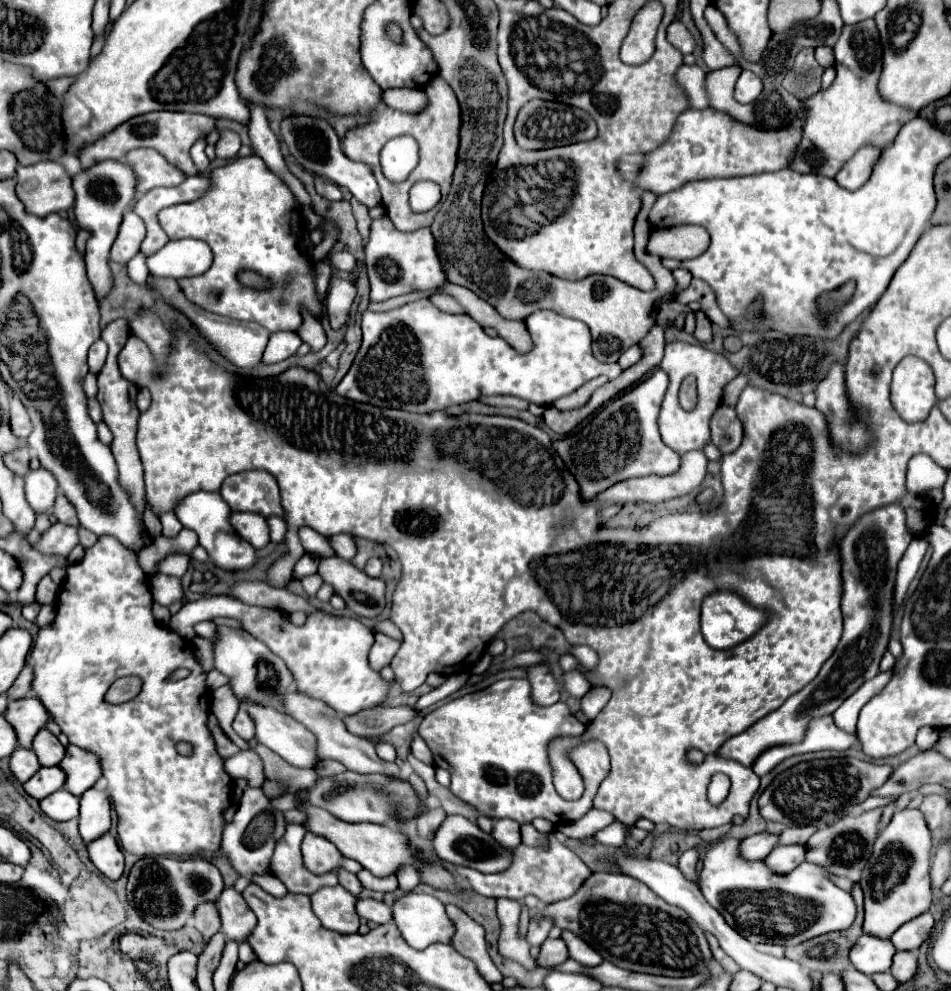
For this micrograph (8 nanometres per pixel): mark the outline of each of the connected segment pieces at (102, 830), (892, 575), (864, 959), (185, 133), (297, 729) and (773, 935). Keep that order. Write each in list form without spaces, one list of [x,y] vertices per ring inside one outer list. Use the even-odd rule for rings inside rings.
[[[96,788],[86,790],[80,798],[80,834],[84,842],[92,842],[100,834],[106,834],[110,830],[110,824],[112,824],[112,804],[106,790],[96,790]]]
[[[900,504],[880,506],[860,516],[840,540],[840,566],[842,566],[842,614],[844,634],[836,652],[826,660],[818,676],[798,694],[790,696],[778,710],[770,712],[742,734],[732,736],[720,746],[718,756],[752,766],[764,748],[776,744],[800,742],[808,720],[832,714],[856,688],[874,678],[880,670],[880,658],[888,648],[892,630],[892,590],[896,580],[896,566],[912,542],[914,534],[906,528],[906,514]]]
[[[862,934],[850,952],[850,960],[860,972],[876,974],[890,970],[894,954],[896,948],[890,940],[876,938],[872,934]]]
[[[148,112],[142,116],[134,116],[128,122],[116,126],[112,132],[100,136],[96,142],[84,146],[78,152],[78,160],[82,170],[92,168],[102,160],[124,160],[124,156],[134,148],[154,148],[160,152],[172,166],[176,166],[186,176],[196,176],[198,170],[190,158],[192,144],[206,132],[214,130],[216,120],[204,114],[190,114],[190,112]]]
[[[242,700],[240,706],[244,706],[248,710],[248,714],[256,720],[256,738],[260,744],[268,746],[272,752],[276,752],[280,758],[284,758],[288,764],[292,764],[296,768],[316,768],[318,766],[320,756],[316,750],[316,736],[308,728],[304,728],[300,722],[296,722],[288,714],[268,708],[268,706],[252,704],[246,700]]]
[[[730,836],[706,852],[700,872],[700,890],[708,904],[724,916],[726,924],[752,944],[796,946],[814,936],[846,930],[856,918],[852,894],[832,882],[828,868],[804,862],[790,874],[776,874],[764,860],[752,862],[742,858],[736,838]]]

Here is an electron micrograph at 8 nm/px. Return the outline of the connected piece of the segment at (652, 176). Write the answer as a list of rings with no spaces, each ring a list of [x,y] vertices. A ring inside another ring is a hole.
[[[712,108],[686,110],[678,116],[670,138],[654,152],[646,154],[644,168],[640,172],[638,188],[656,194],[666,194],[694,180],[750,176],[762,172],[778,172],[792,164],[798,150],[804,126],[804,112],[800,112],[792,124],[780,130],[760,130],[756,126],[734,120],[724,112]]]

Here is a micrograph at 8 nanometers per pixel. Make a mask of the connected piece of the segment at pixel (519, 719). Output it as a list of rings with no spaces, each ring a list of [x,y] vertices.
[[[518,678],[498,680],[492,686],[488,686],[482,694],[466,694],[462,698],[456,698],[440,706],[438,710],[430,712],[420,724],[420,736],[432,750],[435,767],[449,768],[452,794],[472,804],[480,814],[488,818],[512,818],[518,820],[520,824],[532,822],[534,818],[546,818],[554,824],[574,822],[580,820],[592,808],[592,800],[596,796],[600,782],[610,770],[610,757],[604,744],[592,740],[569,753],[570,759],[584,776],[585,790],[580,800],[564,800],[556,792],[552,784],[552,766],[548,760],[548,746],[554,738],[582,736],[584,730],[586,730],[584,724],[576,720],[568,704],[556,702],[554,706],[548,708],[534,704],[530,700],[530,682]]]

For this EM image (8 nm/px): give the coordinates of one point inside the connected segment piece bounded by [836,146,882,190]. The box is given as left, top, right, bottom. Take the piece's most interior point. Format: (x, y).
(851, 177)

